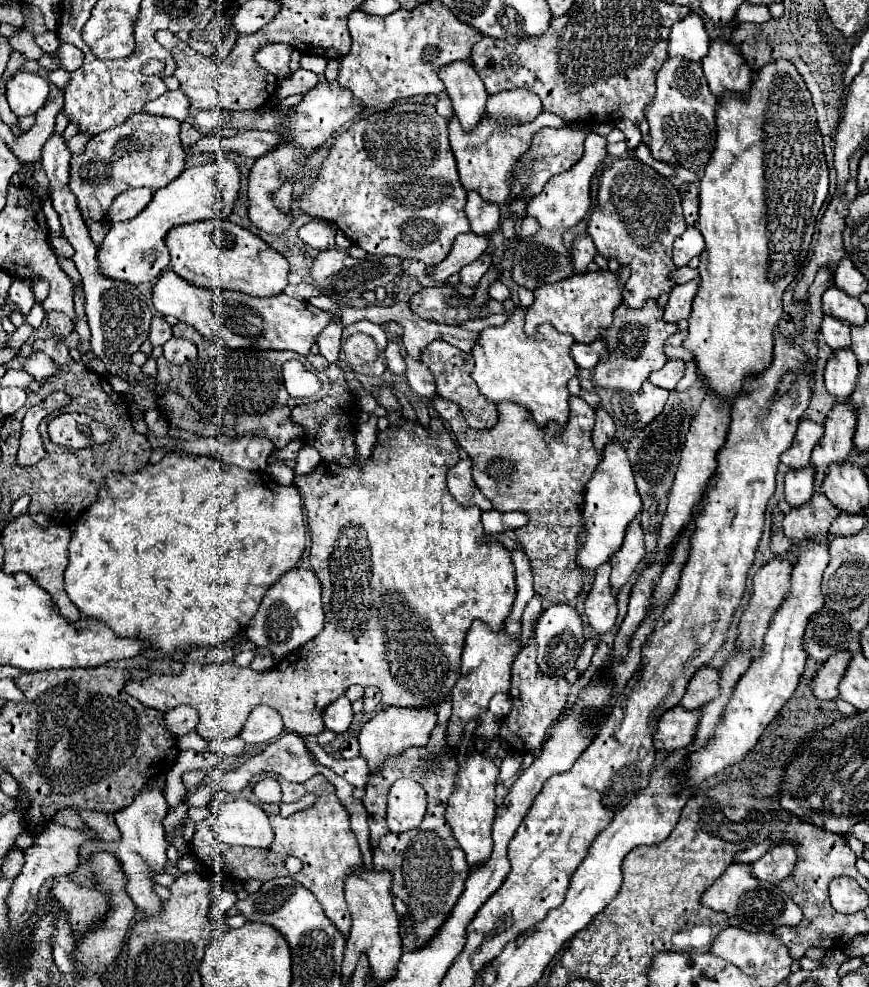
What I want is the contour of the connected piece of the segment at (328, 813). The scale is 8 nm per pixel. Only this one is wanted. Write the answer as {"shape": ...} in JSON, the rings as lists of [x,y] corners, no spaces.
{"shape":[[[316,774],[304,782],[304,784],[292,783],[280,776],[276,776],[282,786],[282,802],[294,802],[306,792],[316,792],[318,800],[312,808],[294,812],[288,818],[280,816],[280,804],[264,804],[260,806],[270,816],[270,822],[274,826],[274,842],[268,848],[240,848],[232,850],[228,854],[228,870],[236,880],[272,880],[278,876],[288,876],[284,862],[288,856],[298,856],[302,860],[302,870],[294,876],[304,888],[312,890],[318,902],[322,904],[326,916],[336,924],[336,928],[342,934],[348,934],[350,930],[350,910],[344,900],[344,880],[346,876],[362,866],[362,854],[356,842],[354,832],[350,830],[350,814],[344,808],[344,804],[338,800],[334,786],[321,775]]]}

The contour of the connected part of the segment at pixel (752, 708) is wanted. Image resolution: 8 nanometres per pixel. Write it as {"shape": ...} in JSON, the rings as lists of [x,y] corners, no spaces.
{"shape":[[[802,540],[794,552],[796,552],[796,564],[790,576],[790,592],[780,604],[780,608],[772,614],[770,626],[764,636],[762,654],[758,660],[754,660],[748,668],[748,672],[740,678],[734,696],[730,698],[730,704],[726,712],[722,714],[722,722],[718,722],[716,736],[710,738],[708,746],[702,750],[696,750],[688,756],[688,776],[686,782],[690,786],[700,786],[702,780],[708,776],[714,776],[716,772],[724,770],[730,764],[736,764],[744,760],[744,756],[754,748],[764,728],[776,718],[784,702],[792,696],[792,692],[798,686],[798,680],[804,672],[806,652],[802,646],[804,630],[808,624],[808,618],[822,610],[824,596],[820,592],[822,574],[830,562],[830,540],[818,542],[818,540]]]}

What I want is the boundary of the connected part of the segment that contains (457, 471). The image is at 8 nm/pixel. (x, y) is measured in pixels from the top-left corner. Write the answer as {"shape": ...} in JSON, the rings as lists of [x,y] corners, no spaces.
{"shape":[[[470,458],[460,460],[454,468],[448,472],[448,490],[460,504],[474,504],[480,510],[490,510],[492,502],[482,496],[478,486],[472,480],[472,462]]]}

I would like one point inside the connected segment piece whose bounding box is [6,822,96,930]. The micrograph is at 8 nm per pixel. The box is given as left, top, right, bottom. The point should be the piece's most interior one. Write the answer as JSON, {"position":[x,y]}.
{"position":[55,852]}

